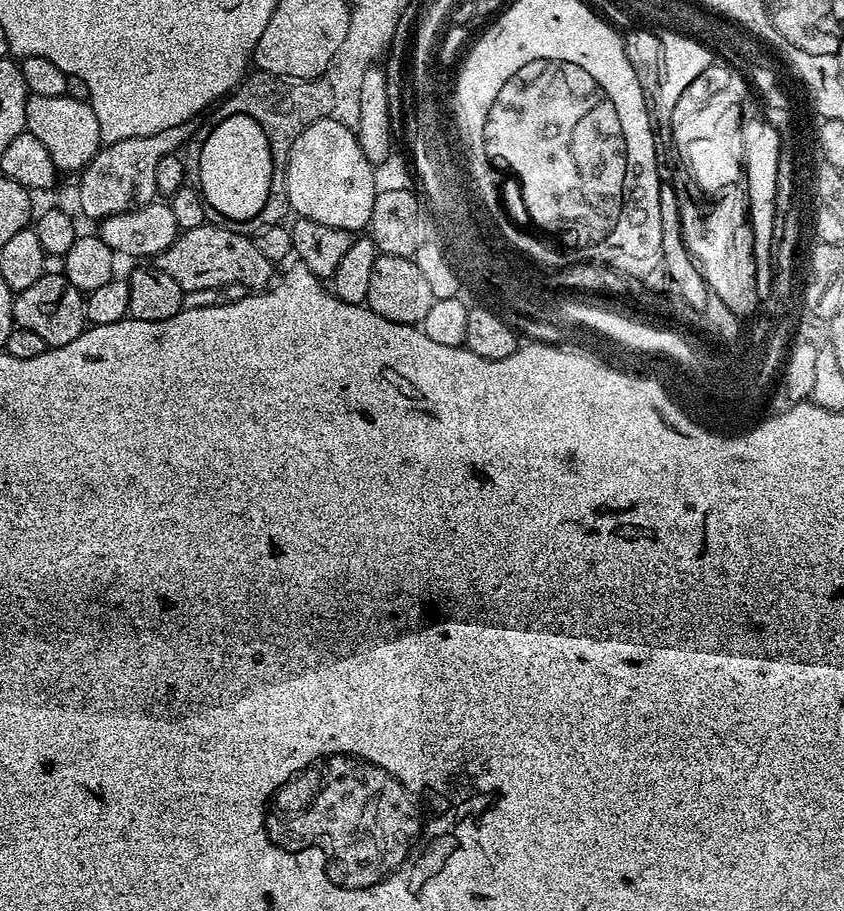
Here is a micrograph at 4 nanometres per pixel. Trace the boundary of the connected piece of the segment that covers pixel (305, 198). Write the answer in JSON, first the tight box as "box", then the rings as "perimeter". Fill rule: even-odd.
{"box":[286,118,378,234],"perimeter":[[[337,118],[319,120],[314,126],[306,126],[298,138],[294,138],[294,146],[288,155],[286,170],[286,186],[290,194],[290,209],[297,217],[314,222],[322,222],[322,226],[338,226],[353,234],[367,229],[370,214],[374,210],[374,198],[378,191],[374,166],[362,154],[362,146],[356,140],[356,133]]]}

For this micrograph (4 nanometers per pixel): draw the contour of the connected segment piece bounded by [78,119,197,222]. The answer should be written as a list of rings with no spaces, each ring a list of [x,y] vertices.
[[[195,119],[170,126],[158,134],[142,138],[126,138],[122,142],[104,144],[89,164],[79,173],[80,212],[88,220],[99,222],[105,216],[129,212],[153,203],[157,199],[156,167],[162,158],[173,155],[196,132]]]

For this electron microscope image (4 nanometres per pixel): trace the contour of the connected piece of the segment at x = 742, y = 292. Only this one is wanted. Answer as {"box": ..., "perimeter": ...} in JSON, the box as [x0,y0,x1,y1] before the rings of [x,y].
{"box":[680,202,762,318],"perimeter":[[[687,202],[681,203],[680,217],[683,220],[683,235],[684,244],[688,250],[692,260],[699,267],[700,276],[707,284],[707,289],[713,297],[716,296],[720,299],[719,307],[723,310],[730,311],[737,318],[743,318],[743,316],[750,316],[750,318],[757,315],[756,307],[761,307],[762,298],[758,294],[758,278],[756,277],[756,263],[754,262],[754,256],[748,253],[748,246],[746,246],[746,252],[742,256],[742,262],[740,262],[740,268],[736,268],[736,258],[734,258],[734,238],[736,238],[736,232],[742,224],[746,222],[738,222],[738,210],[728,210],[720,215],[714,212],[700,212],[700,208],[696,204],[687,204]]]}

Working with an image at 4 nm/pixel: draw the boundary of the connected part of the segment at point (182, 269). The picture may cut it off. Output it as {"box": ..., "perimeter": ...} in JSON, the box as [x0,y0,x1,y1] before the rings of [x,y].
{"box":[154,222,274,294],"perimeter":[[[205,222],[202,226],[185,228],[162,254],[154,258],[154,267],[163,270],[169,278],[174,278],[186,294],[208,292],[211,288],[224,289],[230,282],[238,282],[249,290],[263,290],[273,283],[274,265],[258,251],[251,235],[243,236],[235,232],[235,227],[223,223]]]}

